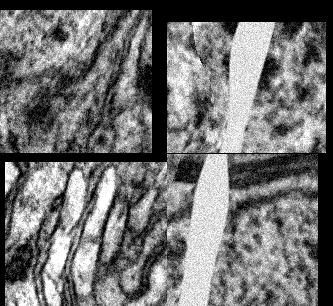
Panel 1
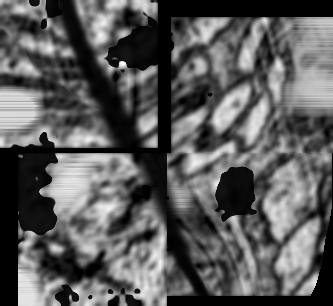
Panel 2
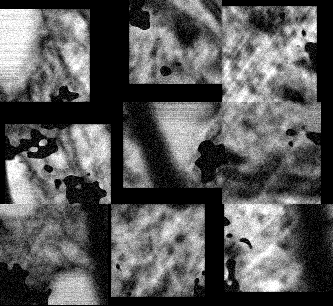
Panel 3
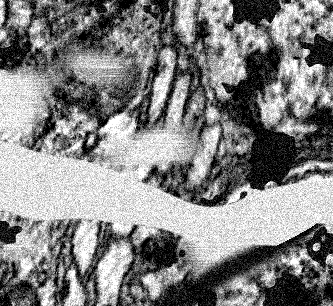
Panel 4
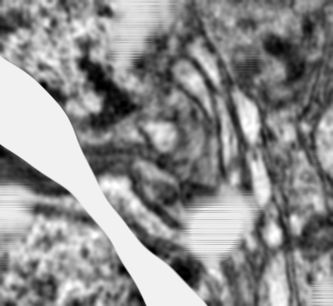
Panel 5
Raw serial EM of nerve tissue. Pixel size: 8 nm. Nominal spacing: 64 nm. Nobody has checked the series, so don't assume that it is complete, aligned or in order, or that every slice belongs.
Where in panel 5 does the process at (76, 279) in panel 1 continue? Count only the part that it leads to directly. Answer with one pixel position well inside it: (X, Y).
(230, 149)

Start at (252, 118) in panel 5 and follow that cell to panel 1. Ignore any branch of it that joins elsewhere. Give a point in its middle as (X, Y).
(73, 206)

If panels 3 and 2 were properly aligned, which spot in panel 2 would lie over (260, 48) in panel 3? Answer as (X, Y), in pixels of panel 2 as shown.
(84, 250)

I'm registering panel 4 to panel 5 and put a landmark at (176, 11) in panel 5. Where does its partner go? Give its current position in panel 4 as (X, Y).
(183, 6)

